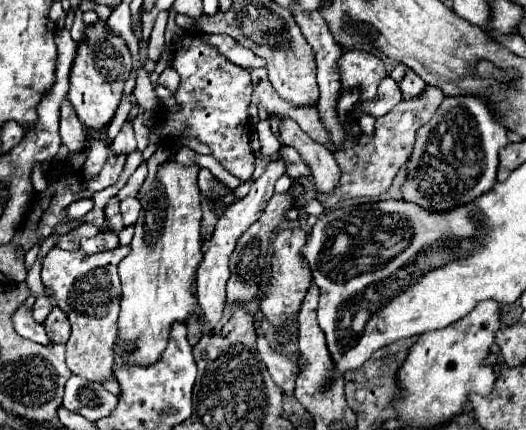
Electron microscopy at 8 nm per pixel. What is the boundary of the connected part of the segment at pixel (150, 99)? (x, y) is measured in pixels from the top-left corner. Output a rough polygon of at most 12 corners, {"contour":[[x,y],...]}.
{"contour":[[149,39],[139,43],[139,59],[133,63],[137,73],[135,101],[145,109],[157,107],[155,87],[149,71],[143,69]]}

